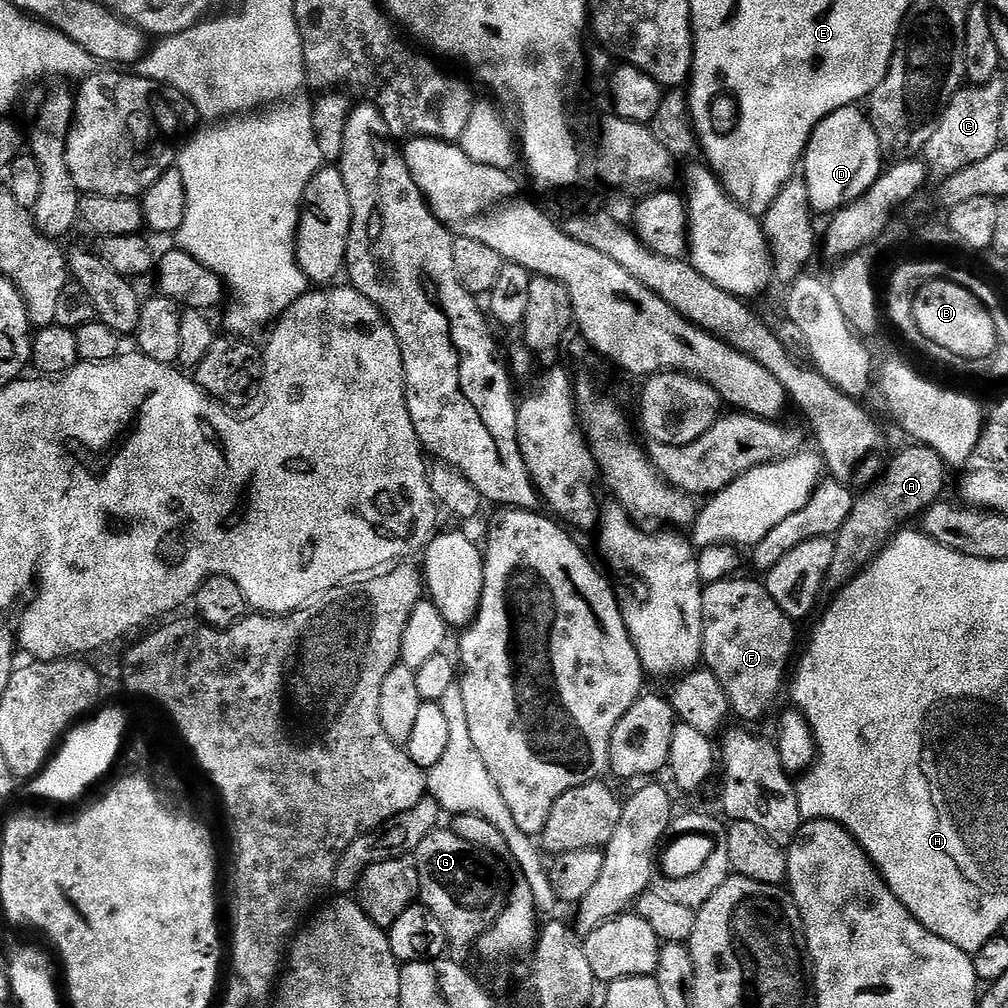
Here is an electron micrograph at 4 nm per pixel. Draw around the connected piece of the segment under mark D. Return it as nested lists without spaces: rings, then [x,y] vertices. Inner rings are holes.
[[[859,107],[843,108],[827,116],[813,130],[802,161],[802,178],[810,190],[813,213],[835,214],[866,194],[866,190],[874,186],[881,174],[880,160],[882,161],[882,153],[878,134],[872,121]]]

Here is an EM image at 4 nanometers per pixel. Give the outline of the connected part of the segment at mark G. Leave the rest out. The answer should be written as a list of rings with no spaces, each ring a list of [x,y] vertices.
[[[451,830],[426,834],[414,853],[418,870],[419,903],[425,904],[438,918],[446,938],[454,949],[475,945],[482,933],[502,914],[506,903],[506,880],[501,857],[483,848],[462,842]]]

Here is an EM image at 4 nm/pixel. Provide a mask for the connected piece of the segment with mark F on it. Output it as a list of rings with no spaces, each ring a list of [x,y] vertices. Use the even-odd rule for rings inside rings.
[[[740,579],[719,580],[704,588],[702,660],[707,671],[722,682],[731,715],[740,720],[760,720],[775,702],[780,687],[783,684],[785,687],[793,663],[792,647],[796,644],[797,625],[784,613],[782,606],[770,598],[761,581],[759,584],[756,580]]]

